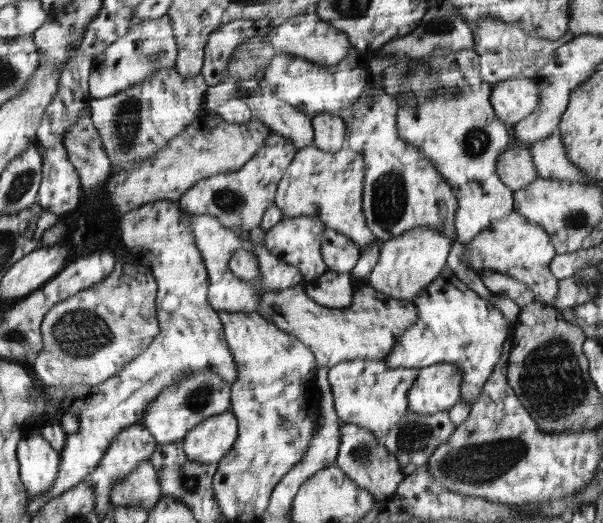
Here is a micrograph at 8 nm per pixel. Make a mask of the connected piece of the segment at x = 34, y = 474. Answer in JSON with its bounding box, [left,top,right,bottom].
[18,428,62,496]

